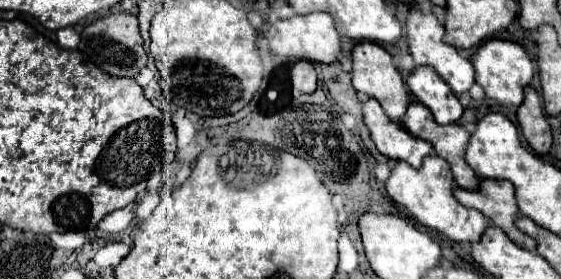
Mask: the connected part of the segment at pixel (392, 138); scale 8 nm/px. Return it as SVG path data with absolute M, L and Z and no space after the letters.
M369 99L363 103L363 121L371 133L375 147L385 157L403 159L415 169L419 169L423 157L433 151L431 143L409 135L405 127L385 117L377 99Z

